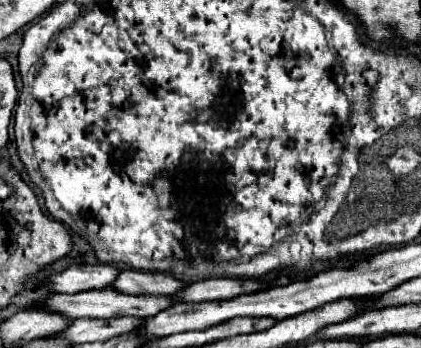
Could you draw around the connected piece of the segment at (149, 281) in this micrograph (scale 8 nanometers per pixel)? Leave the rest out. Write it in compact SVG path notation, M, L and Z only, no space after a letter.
M124 269L116 277L116 283L112 283L112 289L124 291L124 293L134 293L134 295L174 295L184 285L186 283L174 279L172 275Z

